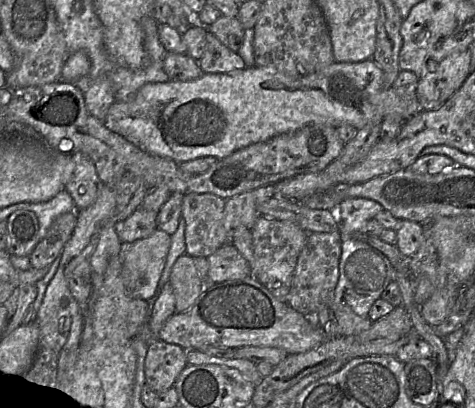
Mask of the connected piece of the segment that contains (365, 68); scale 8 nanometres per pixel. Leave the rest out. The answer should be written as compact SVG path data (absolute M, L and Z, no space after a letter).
M373 58L360 62L333 62L307 76L294 77L268 67L245 67L230 73L203 73L190 81L169 80L147 83L128 99L115 100L103 120L105 127L140 149L177 163L213 156L217 159L251 144L268 141L308 124L332 127L351 125L357 130L370 122L380 123L389 114L398 114L403 122L421 111L415 85L385 87L383 72Z

